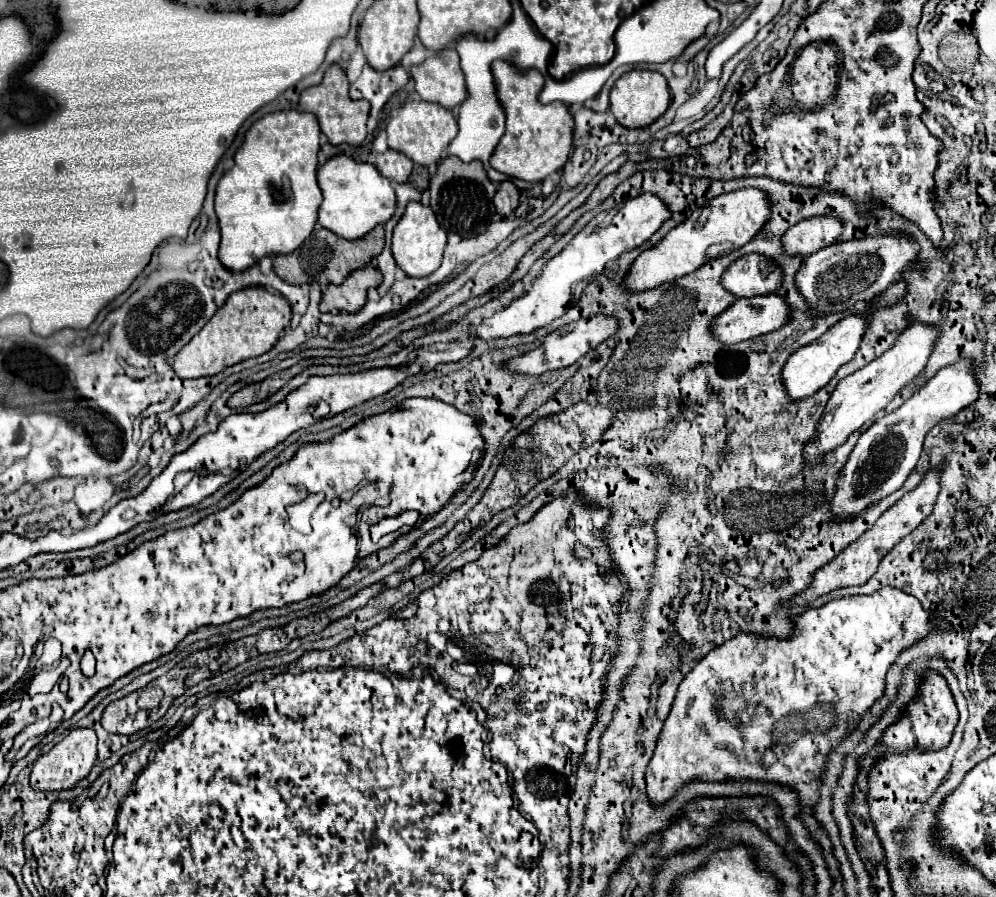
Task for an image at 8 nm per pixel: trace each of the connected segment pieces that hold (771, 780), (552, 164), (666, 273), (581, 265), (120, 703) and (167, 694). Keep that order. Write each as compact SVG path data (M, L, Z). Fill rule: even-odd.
M884 586L884 588L876 590L876 592L870 594L870 596L844 596L844 598L836 598L836 600L830 600L828 604L824 604L824 606L820 606L820 608L808 608L804 614L792 616L790 620L792 620L792 624L794 624L794 632L792 632L792 636L786 638L786 640L780 640L780 638L774 638L774 636L760 636L760 634L752 634L752 632L740 632L740 634L736 634L732 640L728 640L728 642L716 646L712 652L708 652L708 654L686 674L686 678L684 678L684 680L680 682L680 686L678 686L676 700L674 700L672 710L670 710L666 722L664 722L664 728L662 728L662 732L660 732L658 746L656 746L656 750L654 750L654 756L652 756L652 760L650 760L648 768L646 768L646 794L648 794L648 800L650 800L652 808L664 806L668 800L672 800L672 798L676 796L676 792L678 792L684 784L688 784L688 782L692 782L692 780L702 780L702 782L722 782L722 780L744 782L744 780L760 780L760 782L768 782L768 784L780 784L780 786L790 786L790 788L794 788L794 790L798 792L798 800L800 800L800 816L798 816L798 818L802 820L804 828L808 830L810 836L812 836L812 834L814 834L814 836L824 834L824 832L820 830L820 824L816 824L816 820L814 820L814 816L812 816L812 810L814 810L814 804L816 804L816 798L818 798L820 774L822 774L822 770L824 770L824 760L826 760L826 756L834 750L836 742L838 742L846 732L850 732L850 730L856 728L856 724L858 724L860 716L866 712L866 708L870 708L870 706L874 704L874 700L882 696L882 690L884 690L884 676L886 676L886 672L888 672L888 666L896 660L896 656L898 656L902 650L910 648L916 640L928 636L928 616L930 616L930 612L924 610L924 608L920 606L920 602L918 602L914 596L910 596L910 594L906 594L906 592L898 590L898 588L892 588L892 586ZM728 680L730 680L731 684L740 684L745 697L755 704L756 710L760 709L762 716L764 716L764 720L766 720L766 722L772 722L768 734L772 734L770 752L774 754L774 758L772 758L770 762L764 760L766 754L768 754L766 750L764 750L764 756L762 756L762 752L758 752L758 750L754 750L754 748L750 748L750 746L746 744L746 740L744 740L744 736L742 736L742 732L740 732L740 724L738 724L738 722L722 720L722 718L716 714L716 702L720 700L720 694L718 694L718 692L716 692L716 694L710 694L710 688L730 688L730 682L728 682Z
M494 60L492 74L498 102L506 114L506 132L490 158L490 166L510 178L542 182L566 164L572 152L574 118L566 104L540 104L538 94L544 88L544 76L538 70L520 72L504 60Z
M748 186L748 188L740 188L740 190L712 198L710 200L710 220L702 226L698 226L700 214L702 214L702 208L694 210L692 216L686 222L682 222L680 226L676 226L674 230L670 230L660 244L656 244L650 250L644 250L636 258L636 262L628 274L628 280L624 280L624 288L628 292L650 290L650 288L662 286L668 278L680 278L684 274L694 272L708 260L706 250L712 244L734 242L734 248L744 246L770 220L770 198L764 190Z
M642 194L618 204L608 212L600 212L590 220L590 224L586 224L580 234L574 236L574 240L558 256L554 256L544 266L542 276L532 284L532 290L528 290L528 294L514 300L506 310L496 312L492 318L486 318L484 328L478 326L478 336L484 340L496 340L516 334L532 334L534 330L560 318L568 310L570 288L574 282L600 276L608 260L616 260L622 252L644 244L668 220L668 216L668 204L664 204L656 194Z
M138 692L108 704L104 710L104 716L102 716L102 726L108 732L124 734L124 736L130 736L130 734L136 734L136 732L148 728L154 722L152 712L140 710L136 706L136 700L138 700Z
M162 676L154 684L162 684L162 690L164 690L164 700L162 700L162 716L164 716L166 710L172 706L174 698L184 694L184 682L182 680L168 680L166 682L166 676Z

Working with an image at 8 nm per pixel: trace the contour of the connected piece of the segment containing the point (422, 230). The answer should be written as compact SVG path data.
M410 202L392 236L392 254L396 264L406 272L406 276L420 278L432 274L442 264L442 254L446 246L446 232L438 224L432 208L422 206L420 202Z

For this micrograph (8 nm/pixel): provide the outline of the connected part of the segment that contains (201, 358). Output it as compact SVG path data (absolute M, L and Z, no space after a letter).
M246 288L232 294L210 322L176 354L174 370L180 378L214 376L228 366L268 352L282 330L290 326L290 304L284 296L266 288Z

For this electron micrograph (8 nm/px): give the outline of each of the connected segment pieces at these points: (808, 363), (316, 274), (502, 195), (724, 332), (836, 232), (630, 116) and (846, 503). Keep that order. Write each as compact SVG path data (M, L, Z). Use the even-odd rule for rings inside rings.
M854 314L854 316L846 316L842 318L840 322L836 322L826 334L822 334L816 342L808 344L808 346L802 346L800 350L796 350L784 370L782 370L782 380L784 380L784 386L790 394L790 398L798 400L798 398L806 398L810 394L814 394L816 390L824 388L832 376L836 374L836 370L850 362L852 356L858 352L860 348L860 342L864 338L864 332L868 328L868 316L866 314Z
M376 226L368 236L360 240L344 240L334 232L320 228L318 238L308 238L298 250L292 254L280 254L274 258L274 272L288 284L312 284L318 282L320 286L326 284L342 284L348 274L354 270L370 264L374 256L378 256L384 248L384 226Z
M502 182L498 186L498 192L494 196L494 206L496 212L500 216L510 216L516 208L518 208L518 198L520 198L520 190L512 184L512 182Z
M768 294L768 296L752 296L748 300L736 300L726 312L722 312L714 320L714 336L724 344L736 344L754 336L762 336L768 332L774 332L776 328L782 328L790 320L790 306L780 294Z
M814 216L784 234L784 250L790 254L810 256L828 244L834 244L842 234L842 222L832 216Z
M632 70L616 80L610 90L610 110L624 128L644 128L658 120L670 106L668 82L660 72Z
M960 358L958 362L940 368L934 378L930 378L910 400L906 400L898 410L876 420L858 440L852 450L840 478L836 496L832 502L832 512L838 522L852 520L866 506L882 500L884 496L896 492L908 474L914 470L926 434L946 418L956 416L960 410L968 408L978 400L978 380L974 374L974 360Z

